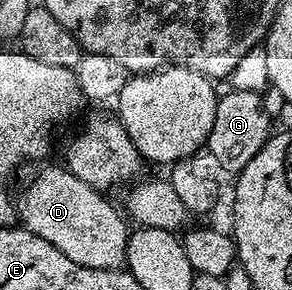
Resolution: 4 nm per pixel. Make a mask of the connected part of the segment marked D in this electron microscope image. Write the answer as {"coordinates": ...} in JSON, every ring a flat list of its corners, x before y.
{"coordinates":[[42,163,35,168,39,169,35,171,34,178,23,187,19,197,17,194,16,213,21,224,28,231,40,235,40,239,52,243,52,247,56,247,56,251,60,251,60,255,68,255,68,259,72,259,72,263,80,263,80,267,122,269,126,264,127,218,121,212,118,214,102,198,105,196,99,190,88,187,88,183,76,179,76,175,72,175,70,169,61,164,58,164,59,166,46,164,50,163]]}

